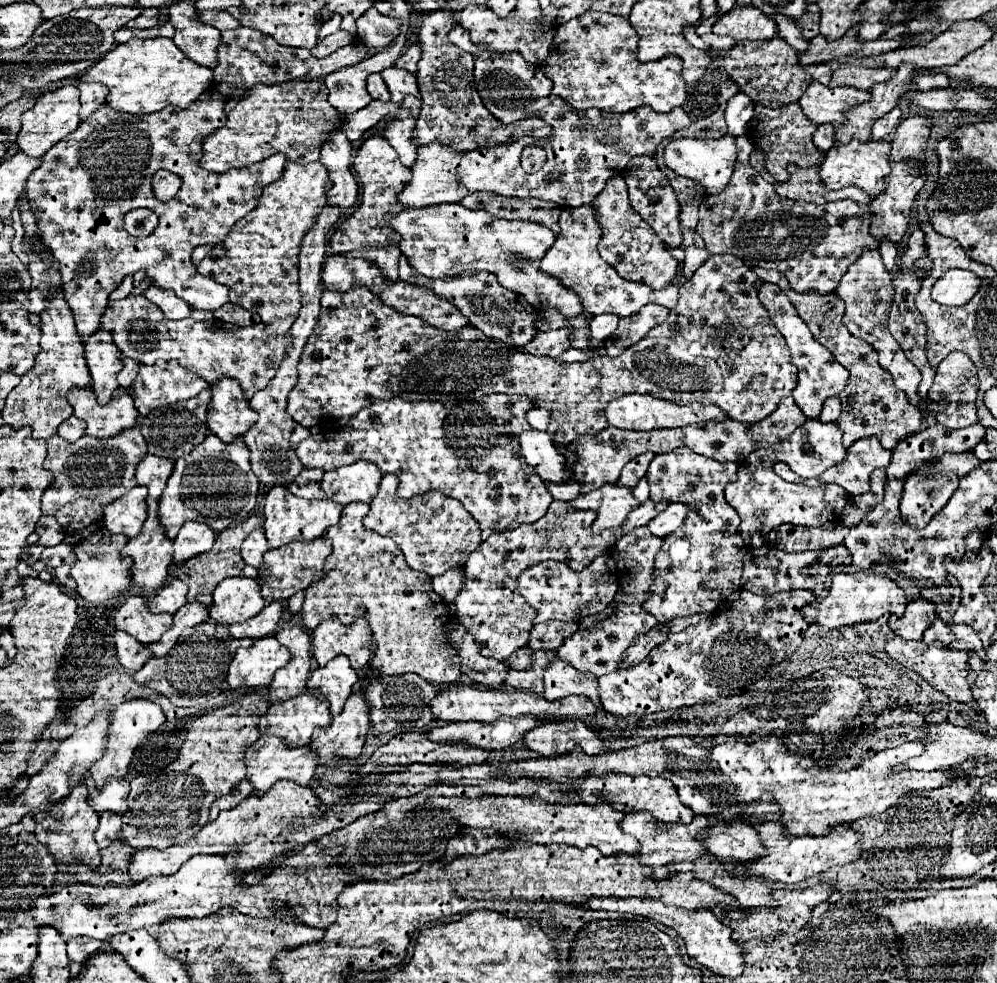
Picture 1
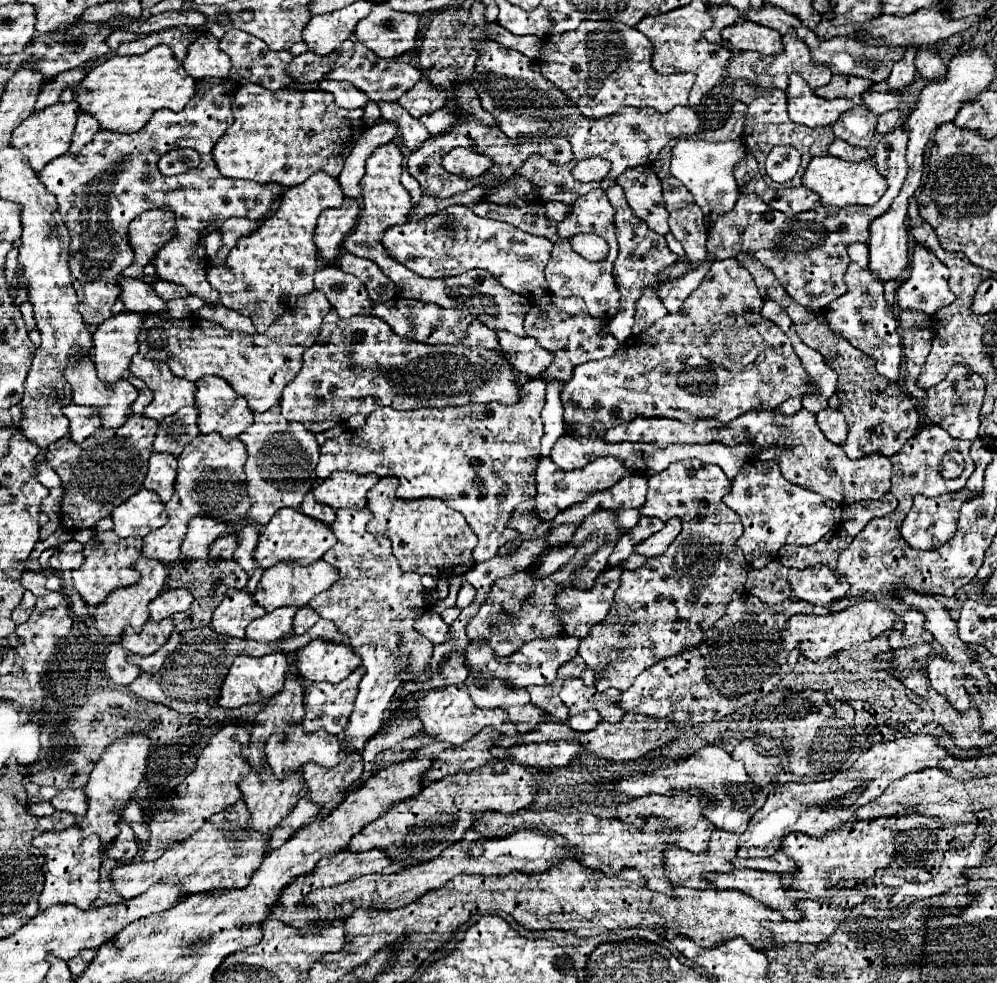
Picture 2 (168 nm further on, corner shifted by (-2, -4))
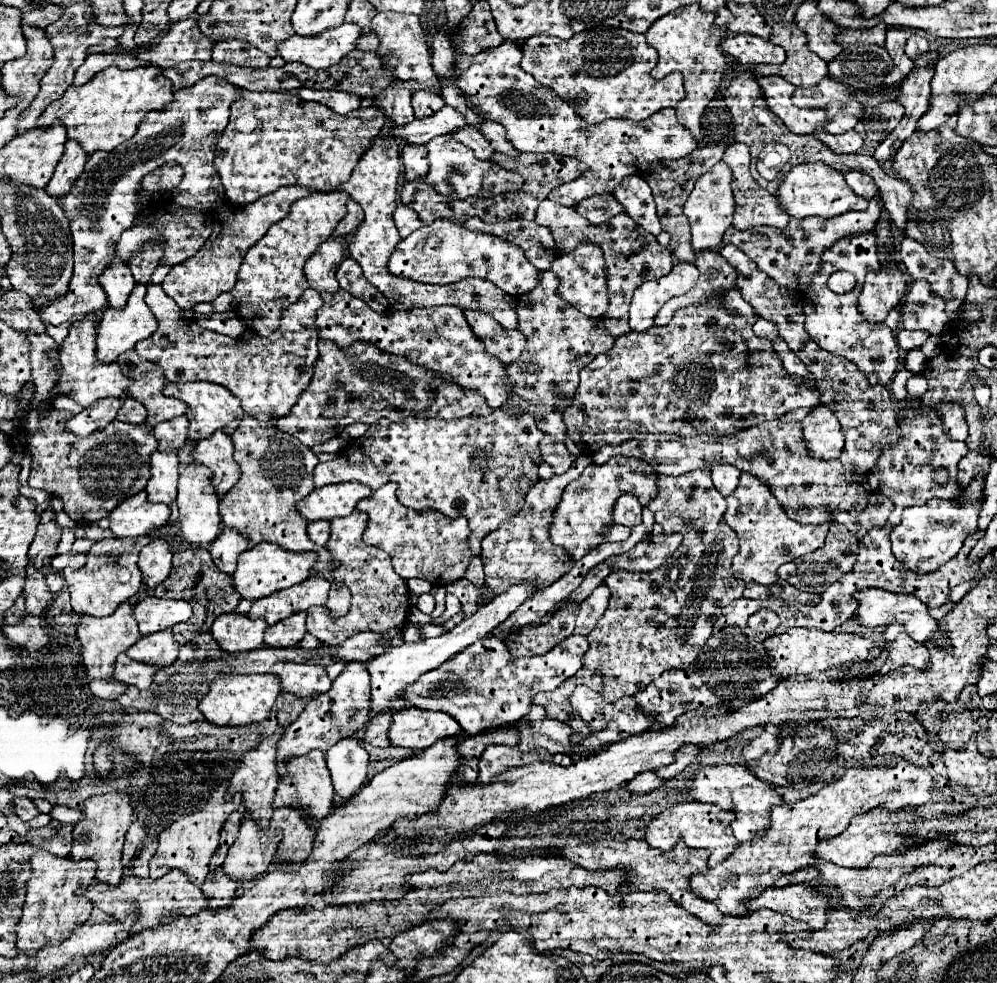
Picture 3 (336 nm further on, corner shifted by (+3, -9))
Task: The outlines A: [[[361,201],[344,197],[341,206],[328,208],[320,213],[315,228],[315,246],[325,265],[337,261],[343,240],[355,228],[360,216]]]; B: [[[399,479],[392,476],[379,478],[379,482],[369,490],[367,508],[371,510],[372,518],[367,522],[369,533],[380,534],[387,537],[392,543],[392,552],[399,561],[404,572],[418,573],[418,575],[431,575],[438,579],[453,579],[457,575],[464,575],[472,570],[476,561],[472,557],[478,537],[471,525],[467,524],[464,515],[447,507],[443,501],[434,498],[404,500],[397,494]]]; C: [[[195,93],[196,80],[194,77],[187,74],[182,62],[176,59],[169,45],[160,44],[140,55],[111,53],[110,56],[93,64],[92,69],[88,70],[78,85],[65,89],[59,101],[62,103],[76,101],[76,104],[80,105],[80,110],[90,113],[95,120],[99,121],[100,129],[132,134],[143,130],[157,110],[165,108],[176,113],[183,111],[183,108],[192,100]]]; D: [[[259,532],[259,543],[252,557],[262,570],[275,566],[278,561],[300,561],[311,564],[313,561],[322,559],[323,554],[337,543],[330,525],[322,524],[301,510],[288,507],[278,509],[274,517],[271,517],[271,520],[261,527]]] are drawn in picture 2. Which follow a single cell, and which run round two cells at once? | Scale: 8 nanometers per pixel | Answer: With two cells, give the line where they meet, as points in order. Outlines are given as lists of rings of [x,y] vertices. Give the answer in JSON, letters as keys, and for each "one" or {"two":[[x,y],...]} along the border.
{"A":"one","B":"one","C":"one","D":"one"}

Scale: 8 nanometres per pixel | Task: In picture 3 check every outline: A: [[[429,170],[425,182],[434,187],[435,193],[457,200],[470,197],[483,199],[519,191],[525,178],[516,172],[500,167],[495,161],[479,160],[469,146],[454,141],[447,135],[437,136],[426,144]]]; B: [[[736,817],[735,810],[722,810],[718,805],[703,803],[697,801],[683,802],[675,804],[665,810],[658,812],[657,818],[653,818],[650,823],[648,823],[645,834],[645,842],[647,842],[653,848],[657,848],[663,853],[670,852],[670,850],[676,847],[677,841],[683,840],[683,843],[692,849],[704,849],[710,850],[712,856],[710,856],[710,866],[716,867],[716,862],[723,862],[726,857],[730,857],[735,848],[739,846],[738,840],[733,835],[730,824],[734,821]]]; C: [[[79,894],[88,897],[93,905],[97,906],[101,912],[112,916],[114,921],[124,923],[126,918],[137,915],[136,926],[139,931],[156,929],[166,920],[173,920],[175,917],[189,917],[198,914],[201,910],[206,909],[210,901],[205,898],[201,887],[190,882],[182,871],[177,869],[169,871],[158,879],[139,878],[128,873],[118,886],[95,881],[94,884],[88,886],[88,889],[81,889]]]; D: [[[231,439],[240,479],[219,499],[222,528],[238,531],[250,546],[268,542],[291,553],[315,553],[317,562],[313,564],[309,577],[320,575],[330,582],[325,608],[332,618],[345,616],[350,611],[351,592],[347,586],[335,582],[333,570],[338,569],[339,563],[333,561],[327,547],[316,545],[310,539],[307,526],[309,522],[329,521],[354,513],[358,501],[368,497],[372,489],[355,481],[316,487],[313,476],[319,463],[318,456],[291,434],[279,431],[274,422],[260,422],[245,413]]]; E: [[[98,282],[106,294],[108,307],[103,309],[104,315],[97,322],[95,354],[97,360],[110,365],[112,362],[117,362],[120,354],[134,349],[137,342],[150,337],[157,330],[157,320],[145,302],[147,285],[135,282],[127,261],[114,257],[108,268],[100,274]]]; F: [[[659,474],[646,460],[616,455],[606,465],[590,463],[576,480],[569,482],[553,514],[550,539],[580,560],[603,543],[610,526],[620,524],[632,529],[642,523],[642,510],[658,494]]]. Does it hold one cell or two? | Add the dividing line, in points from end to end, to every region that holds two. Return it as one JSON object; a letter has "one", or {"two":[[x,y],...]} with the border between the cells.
{"A":"one","B":"one","C":"one","D":{"two":[[316,488],[312,489],[296,504],[296,510],[309,521]]},"E":{"two":[[137,283],[132,288],[123,306],[120,308],[108,306]]},"F":{"two":[[642,507],[630,493],[624,493],[615,502],[613,507],[612,518],[615,523]]}}

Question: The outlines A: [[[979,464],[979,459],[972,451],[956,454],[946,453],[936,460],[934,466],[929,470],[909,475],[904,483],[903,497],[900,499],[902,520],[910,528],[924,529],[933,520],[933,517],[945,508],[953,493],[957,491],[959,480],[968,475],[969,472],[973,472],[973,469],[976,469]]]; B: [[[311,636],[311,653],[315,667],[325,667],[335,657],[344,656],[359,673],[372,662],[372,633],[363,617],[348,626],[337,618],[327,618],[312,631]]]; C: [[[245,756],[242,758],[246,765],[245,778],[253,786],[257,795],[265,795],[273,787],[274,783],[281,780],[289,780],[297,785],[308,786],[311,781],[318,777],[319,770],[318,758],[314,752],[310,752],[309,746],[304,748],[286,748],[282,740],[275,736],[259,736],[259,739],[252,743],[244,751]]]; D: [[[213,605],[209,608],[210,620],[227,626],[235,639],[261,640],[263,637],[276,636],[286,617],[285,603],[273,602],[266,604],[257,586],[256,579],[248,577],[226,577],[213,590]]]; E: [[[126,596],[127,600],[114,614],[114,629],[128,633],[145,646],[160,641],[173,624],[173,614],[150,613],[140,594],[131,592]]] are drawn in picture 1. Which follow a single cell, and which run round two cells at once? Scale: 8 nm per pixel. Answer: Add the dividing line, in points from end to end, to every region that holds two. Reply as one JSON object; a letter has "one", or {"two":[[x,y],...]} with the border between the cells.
{"A":"one","B":"one","C":"one","D":{"two":[[266,604],[254,616],[227,626]]},"E":"one"}

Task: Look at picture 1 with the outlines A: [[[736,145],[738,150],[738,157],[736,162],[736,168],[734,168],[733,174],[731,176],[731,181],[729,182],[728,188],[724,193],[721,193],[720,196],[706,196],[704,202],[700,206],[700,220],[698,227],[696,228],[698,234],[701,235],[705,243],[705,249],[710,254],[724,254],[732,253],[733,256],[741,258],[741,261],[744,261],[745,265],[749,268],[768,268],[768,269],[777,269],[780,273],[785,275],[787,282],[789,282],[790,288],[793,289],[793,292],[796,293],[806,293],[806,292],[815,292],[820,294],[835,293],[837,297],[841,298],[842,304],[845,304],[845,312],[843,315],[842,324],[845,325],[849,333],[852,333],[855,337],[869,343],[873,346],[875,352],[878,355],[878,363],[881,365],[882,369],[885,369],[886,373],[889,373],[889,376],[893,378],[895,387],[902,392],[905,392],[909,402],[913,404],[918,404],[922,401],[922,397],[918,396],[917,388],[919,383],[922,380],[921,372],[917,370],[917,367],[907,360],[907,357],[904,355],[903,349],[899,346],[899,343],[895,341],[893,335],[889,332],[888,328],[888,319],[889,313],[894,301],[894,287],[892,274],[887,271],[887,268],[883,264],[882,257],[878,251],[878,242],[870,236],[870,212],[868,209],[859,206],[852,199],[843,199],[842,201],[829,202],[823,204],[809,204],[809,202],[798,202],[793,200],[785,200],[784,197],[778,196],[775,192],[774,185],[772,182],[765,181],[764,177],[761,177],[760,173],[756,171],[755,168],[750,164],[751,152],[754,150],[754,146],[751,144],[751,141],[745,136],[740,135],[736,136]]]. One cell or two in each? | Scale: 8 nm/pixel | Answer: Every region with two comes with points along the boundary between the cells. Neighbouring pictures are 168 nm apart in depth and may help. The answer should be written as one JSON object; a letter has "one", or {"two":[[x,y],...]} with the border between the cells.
{"A":{"two":[[877,248],[865,246],[861,250],[860,255],[840,278],[834,292]]}}

